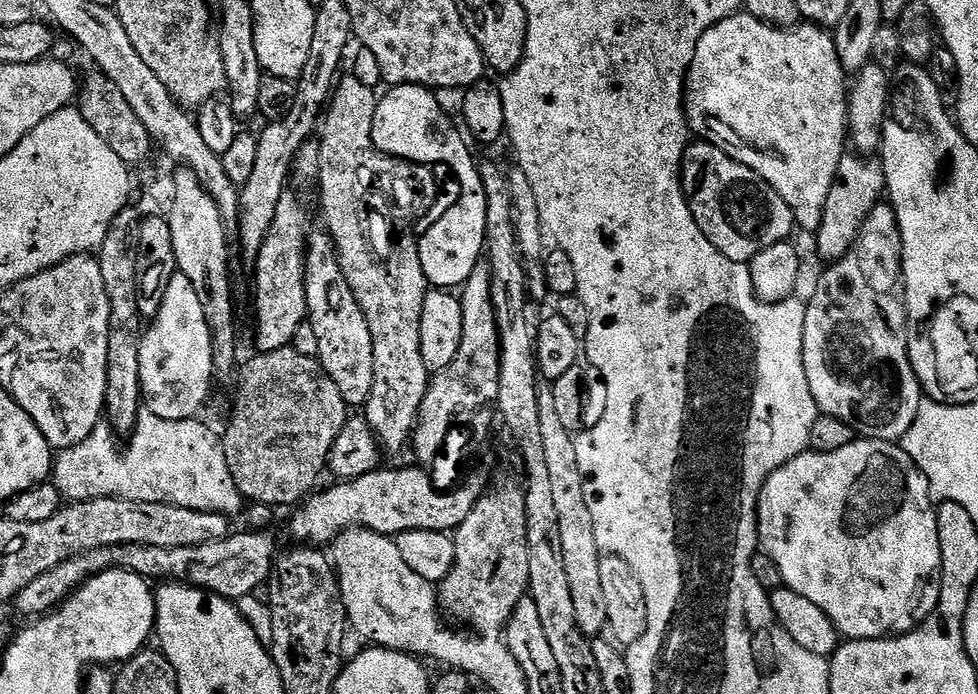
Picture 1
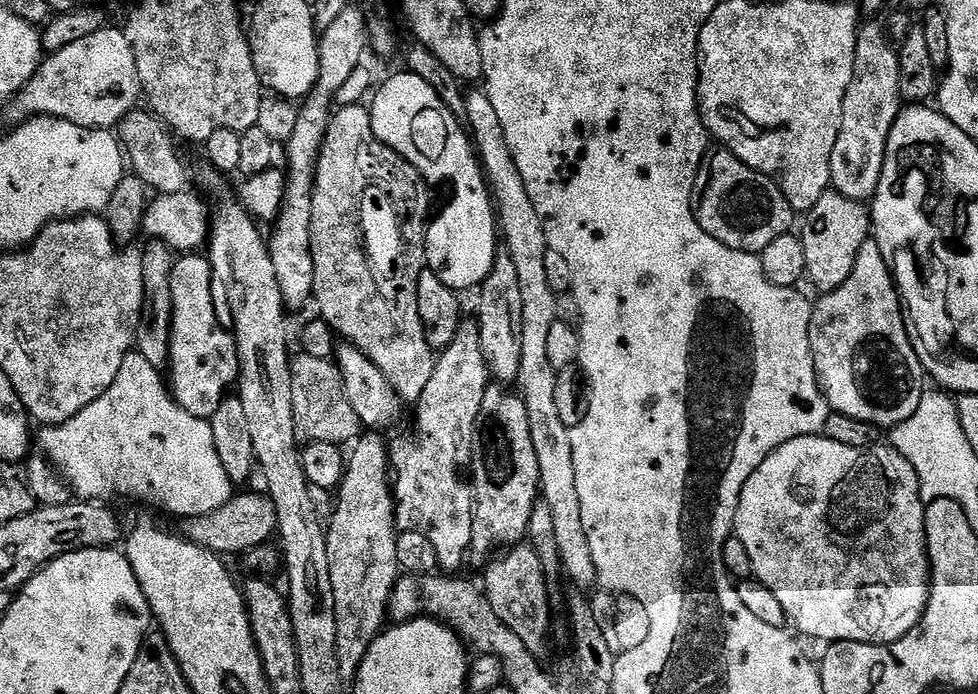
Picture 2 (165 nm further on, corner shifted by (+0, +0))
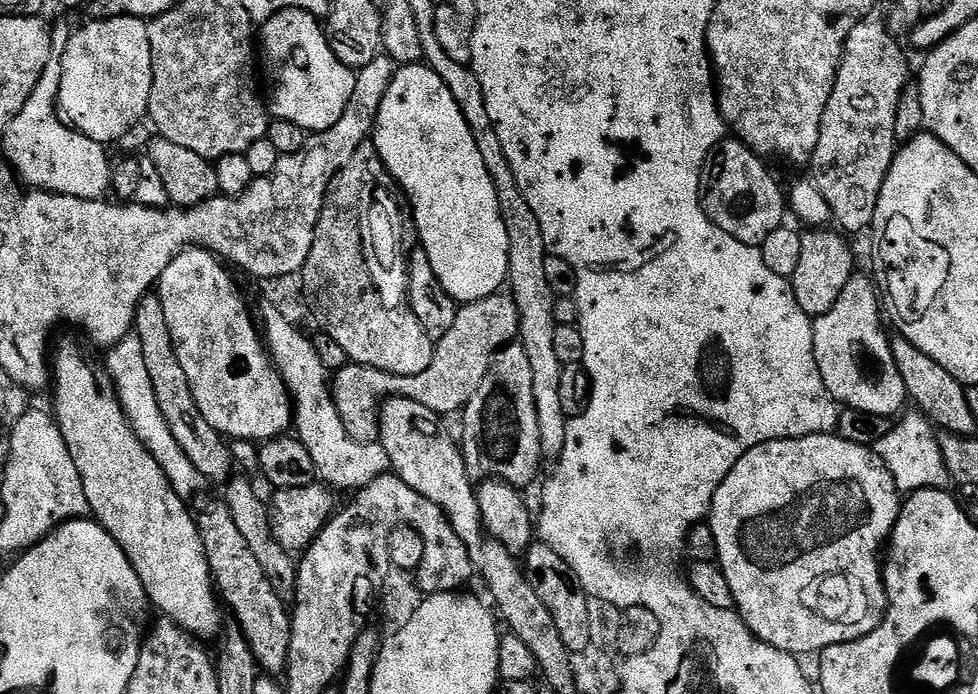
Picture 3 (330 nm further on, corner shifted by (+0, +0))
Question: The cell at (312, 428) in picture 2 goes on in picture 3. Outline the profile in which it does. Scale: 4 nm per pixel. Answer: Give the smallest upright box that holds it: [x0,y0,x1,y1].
[330,294,519,443]

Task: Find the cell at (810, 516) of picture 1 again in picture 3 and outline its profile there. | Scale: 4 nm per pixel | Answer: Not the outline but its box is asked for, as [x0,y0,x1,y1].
[710,434,902,658]

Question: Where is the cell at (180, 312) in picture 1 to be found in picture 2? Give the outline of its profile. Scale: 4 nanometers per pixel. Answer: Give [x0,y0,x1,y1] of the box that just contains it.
[170,254,240,421]

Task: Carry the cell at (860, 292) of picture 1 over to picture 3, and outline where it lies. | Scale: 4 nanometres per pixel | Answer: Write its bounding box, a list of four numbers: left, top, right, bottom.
[814,274,910,417]

